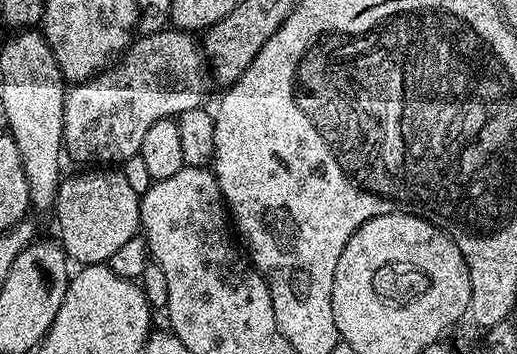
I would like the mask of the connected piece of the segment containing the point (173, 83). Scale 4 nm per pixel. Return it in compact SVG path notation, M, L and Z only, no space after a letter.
M165 27L159 33L146 33L137 36L132 44L124 50L122 56L113 61L103 73L98 73L88 81L73 84L64 94L64 153L72 156L74 160L81 161L84 167L112 167L117 163L123 163L126 159L137 156L142 147L142 139L146 139L146 131L150 131L153 123L158 119L173 119L179 117L182 111L199 109L205 104L204 96L210 86L210 70L204 60L204 51L201 42L193 34L175 27Z

